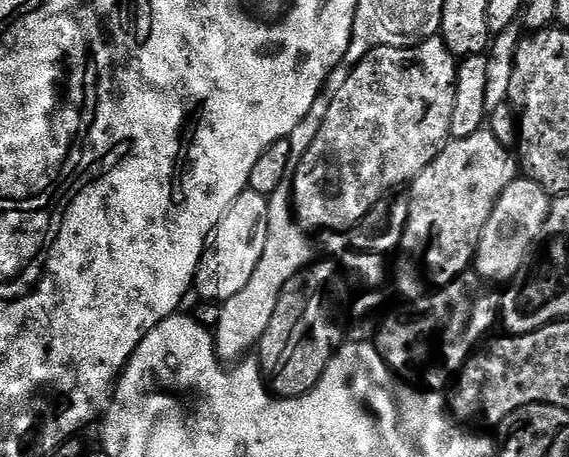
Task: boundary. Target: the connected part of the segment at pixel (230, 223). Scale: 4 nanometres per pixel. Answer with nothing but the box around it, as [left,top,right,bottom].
[194,188,269,302]

